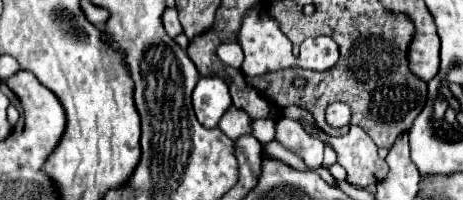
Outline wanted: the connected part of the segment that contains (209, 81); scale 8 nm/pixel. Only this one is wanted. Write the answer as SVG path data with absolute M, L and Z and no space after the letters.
M219 76L199 78L193 90L193 108L201 126L215 128L219 118L229 106L231 106L231 94L227 84Z

